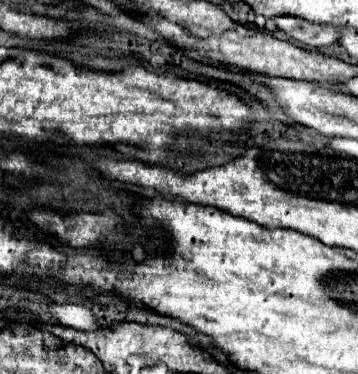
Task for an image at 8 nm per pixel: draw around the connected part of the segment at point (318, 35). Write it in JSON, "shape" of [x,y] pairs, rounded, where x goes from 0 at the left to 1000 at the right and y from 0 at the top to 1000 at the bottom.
{"shape":[[[779,43],[768,48],[774,75],[791,80],[807,102],[858,118],[869,128],[897,128],[897,123],[925,123],[941,118],[953,91],[941,75],[913,70],[913,64],[874,64],[824,43]]]}

